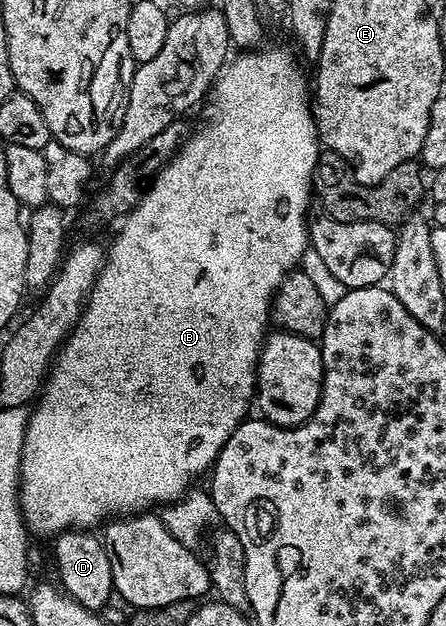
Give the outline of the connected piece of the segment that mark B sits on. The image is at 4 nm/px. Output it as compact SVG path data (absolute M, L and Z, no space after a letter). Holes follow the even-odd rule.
M259 47L257 50L246 50L238 57L231 59L229 63L219 72L217 80L214 81L209 93L208 99L201 105L202 121L198 125L193 125L192 131L183 139L182 146L175 156L167 162L161 170L154 175L145 192L142 193L142 199L131 212L125 213L121 221L122 229L118 232L118 237L111 244L108 244L106 261L96 278L96 282L90 291L90 299L86 302L86 307L82 310L82 317L70 332L70 337L65 340L61 348L58 349L58 355L55 356L53 364L50 365L50 375L47 376L45 384L42 385L42 391L33 405L26 421L26 433L24 434L24 446L22 447L22 461L20 462L20 474L18 475L18 505L22 508L22 518L26 521L27 529L35 536L47 536L53 538L59 536L61 532L67 530L94 530L99 526L115 518L125 518L135 514L146 514L159 506L172 504L181 500L187 492L191 491L193 480L197 476L205 477L211 471L228 438L232 438L232 430L240 426L242 421L247 419L249 408L252 408L252 401L256 396L256 385L258 383L258 359L262 353L262 341L268 335L268 327L272 320L272 305L274 296L278 292L278 287L284 282L284 278L295 271L302 263L302 255L308 251L308 215L306 211L312 204L312 185L314 183L314 168L318 164L318 154L320 151L320 141L318 138L318 127L314 124L314 113L312 111L312 88L306 84L306 76L302 73L302 68L298 65L299 57L289 52L286 48L266 48ZM291 72L294 75L294 89L286 93L286 75Z

